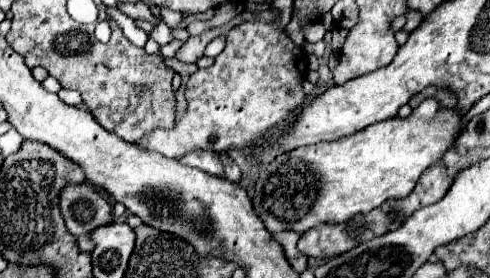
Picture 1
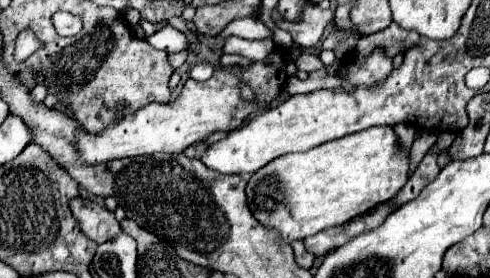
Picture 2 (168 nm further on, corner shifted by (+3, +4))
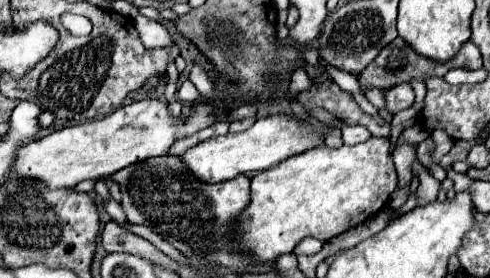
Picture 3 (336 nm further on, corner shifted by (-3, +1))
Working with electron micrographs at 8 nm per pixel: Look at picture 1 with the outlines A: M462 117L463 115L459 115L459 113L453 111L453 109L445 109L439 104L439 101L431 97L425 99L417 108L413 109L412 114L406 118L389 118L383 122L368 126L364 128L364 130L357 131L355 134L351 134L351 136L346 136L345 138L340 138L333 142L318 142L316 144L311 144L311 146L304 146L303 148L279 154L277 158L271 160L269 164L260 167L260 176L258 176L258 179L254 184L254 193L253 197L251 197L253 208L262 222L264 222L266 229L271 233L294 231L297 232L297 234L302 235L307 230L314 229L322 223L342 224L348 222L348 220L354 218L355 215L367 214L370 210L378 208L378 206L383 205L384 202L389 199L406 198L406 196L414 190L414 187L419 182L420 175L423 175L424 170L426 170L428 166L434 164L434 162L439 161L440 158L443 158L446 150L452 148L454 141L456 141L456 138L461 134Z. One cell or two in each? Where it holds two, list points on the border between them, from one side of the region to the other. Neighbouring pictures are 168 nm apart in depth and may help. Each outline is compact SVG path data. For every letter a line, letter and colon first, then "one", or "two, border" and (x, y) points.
A: one

